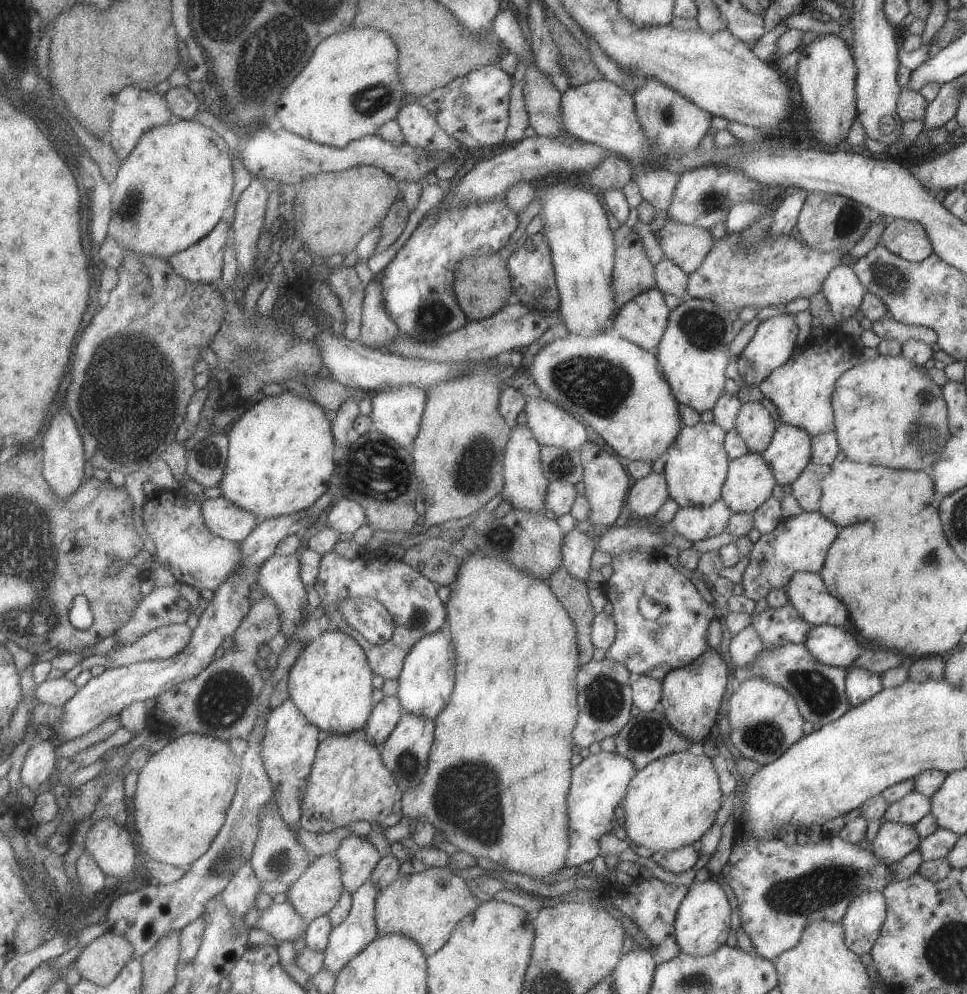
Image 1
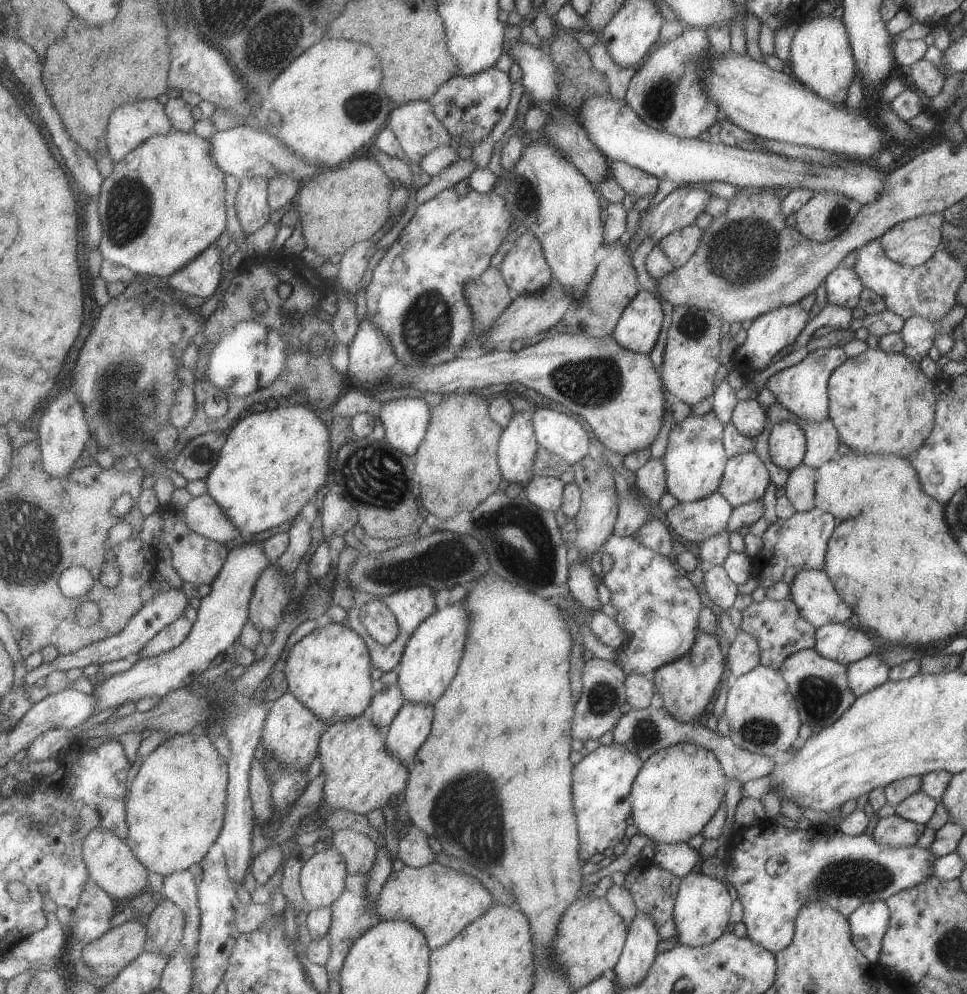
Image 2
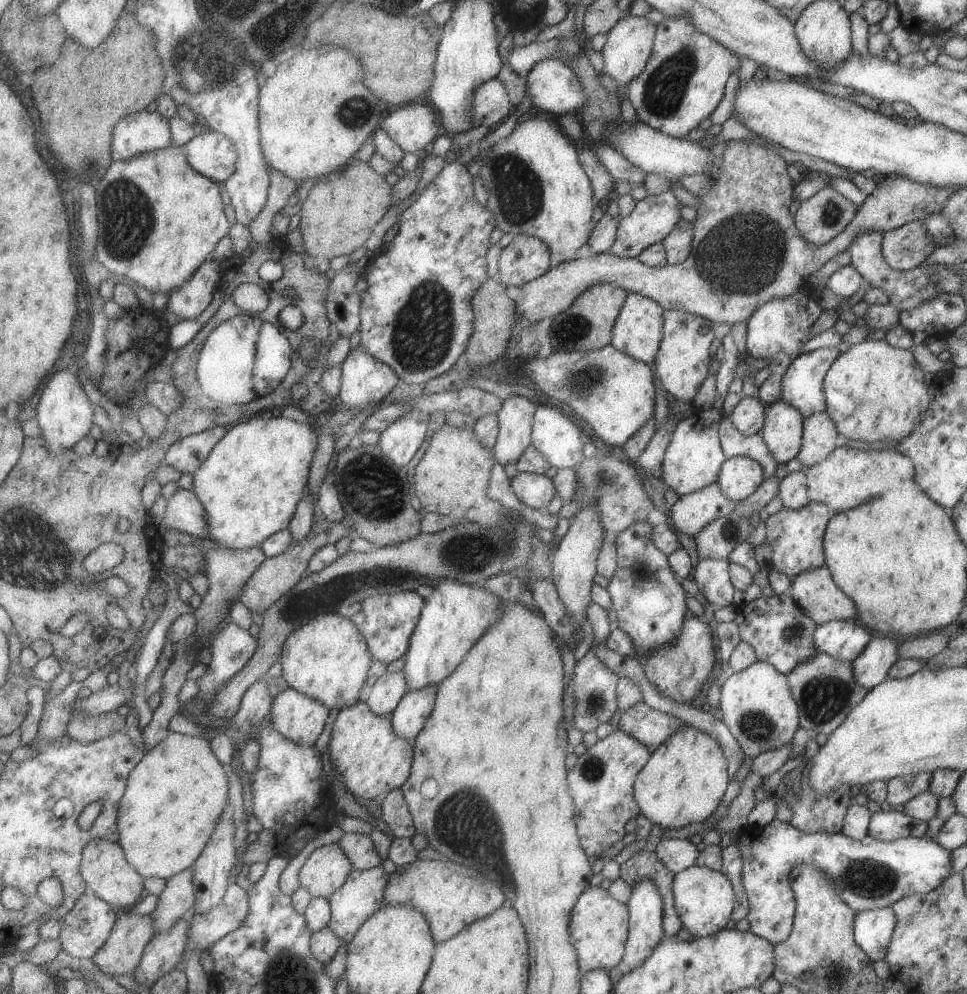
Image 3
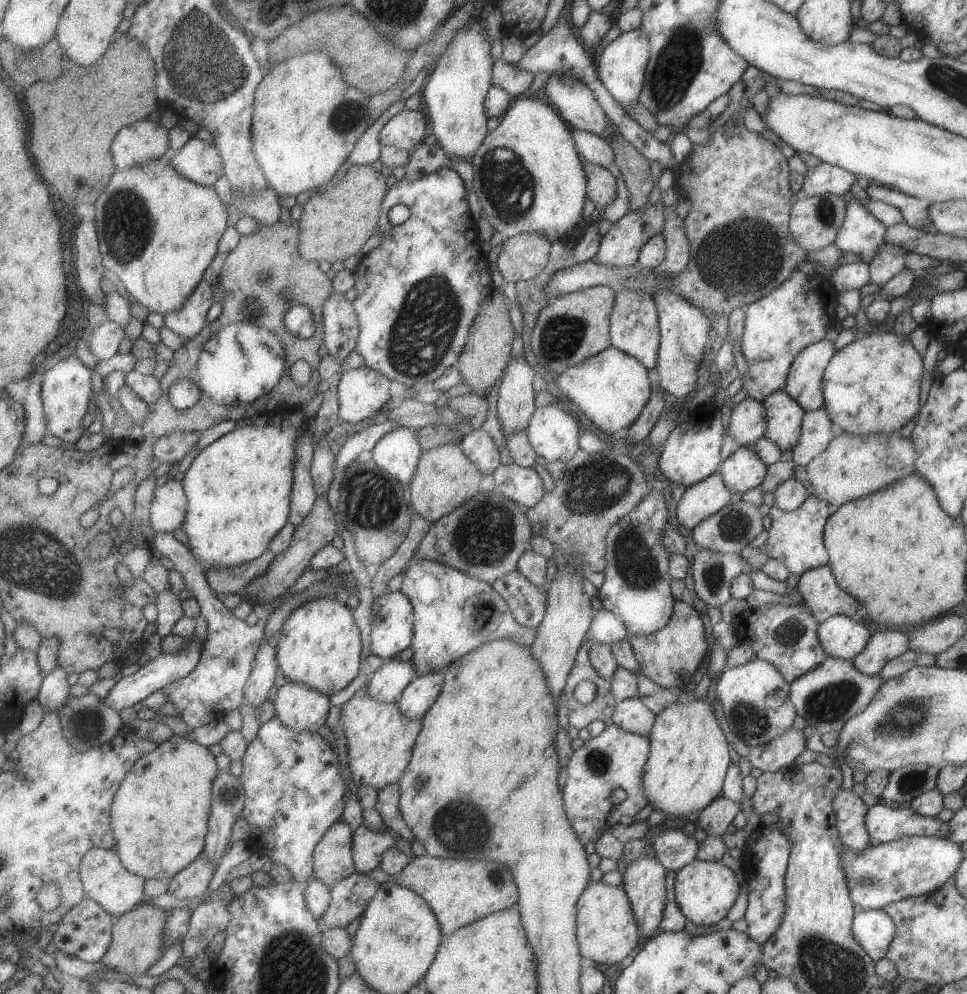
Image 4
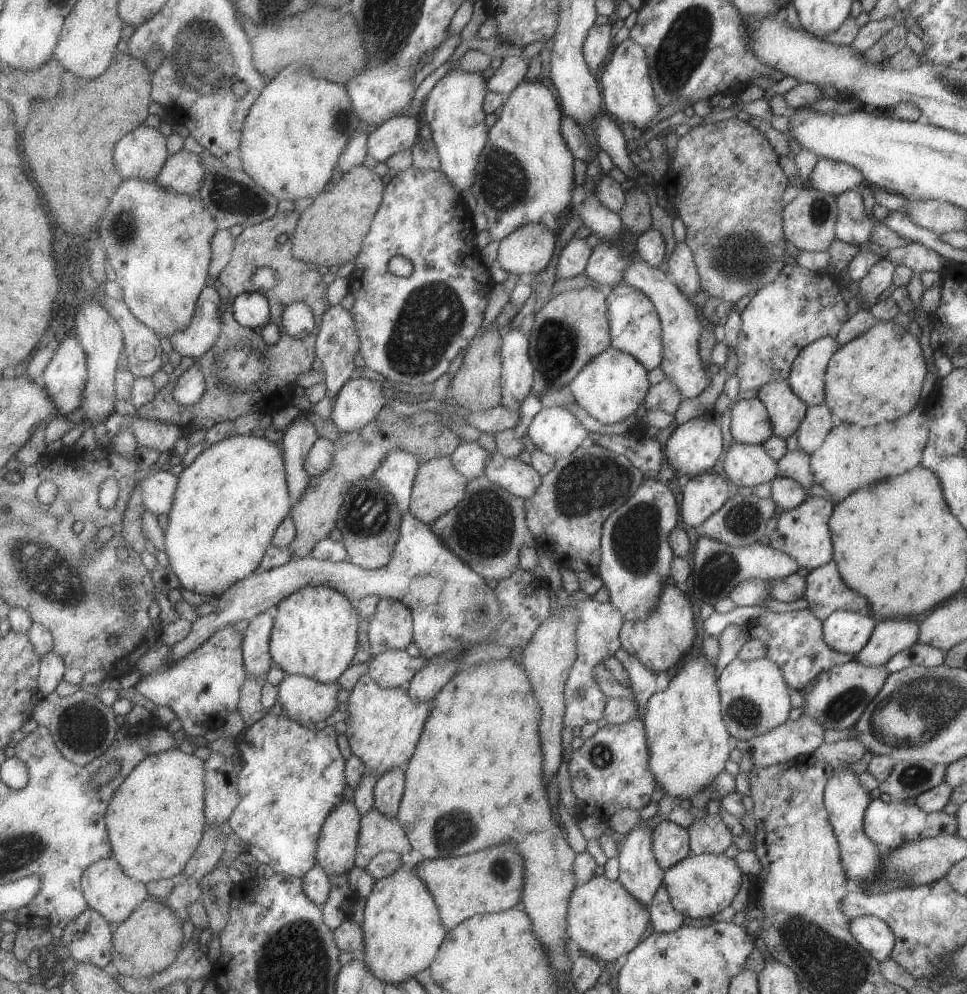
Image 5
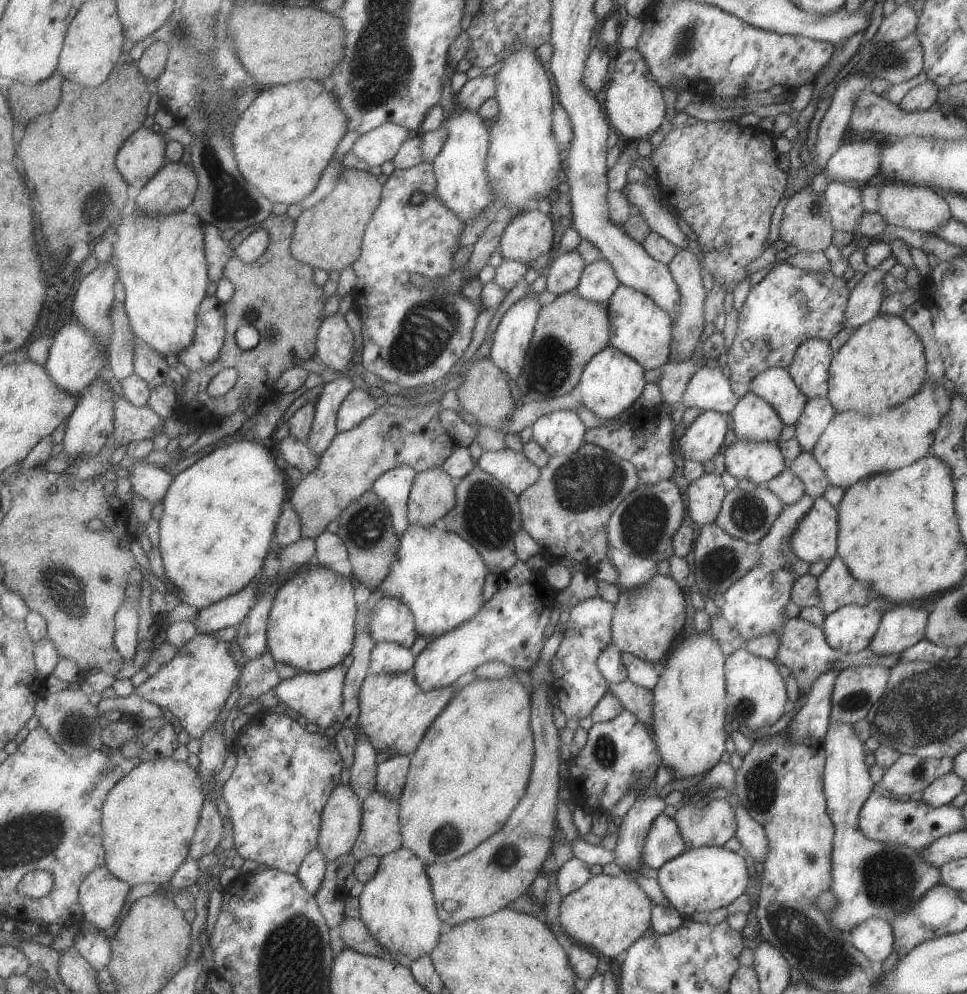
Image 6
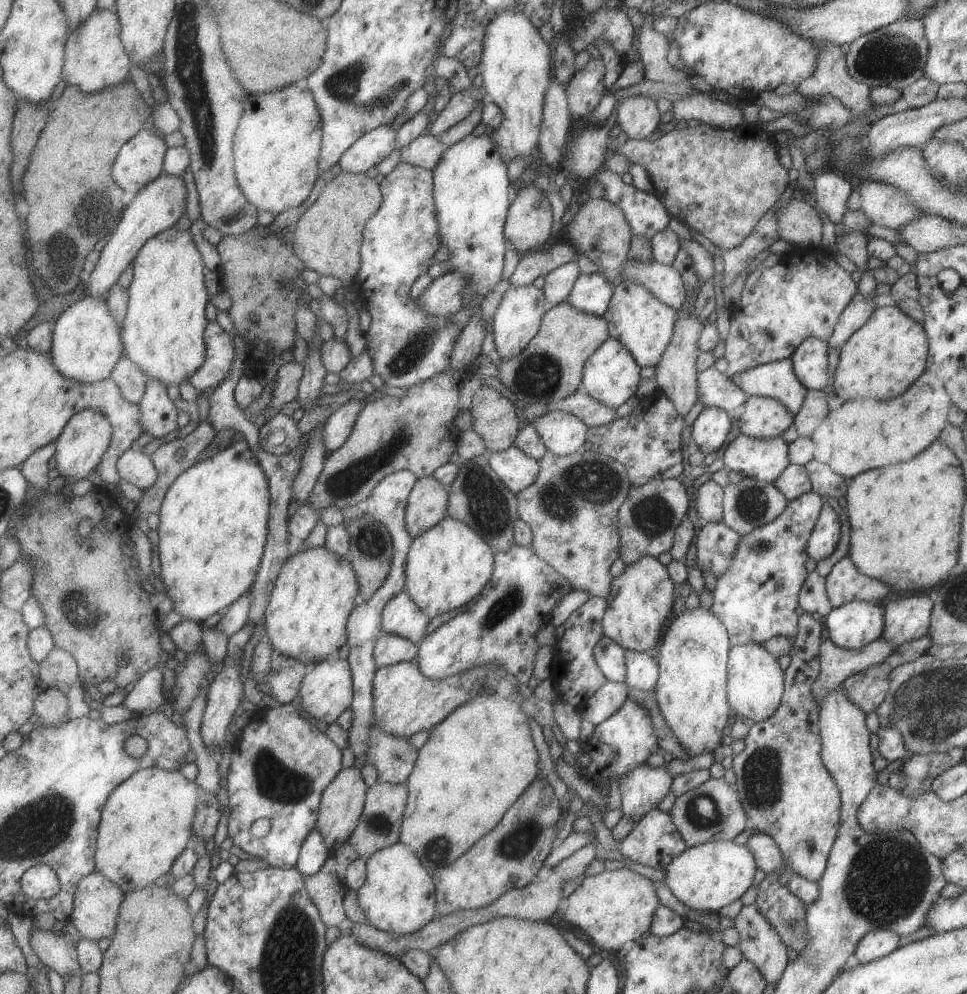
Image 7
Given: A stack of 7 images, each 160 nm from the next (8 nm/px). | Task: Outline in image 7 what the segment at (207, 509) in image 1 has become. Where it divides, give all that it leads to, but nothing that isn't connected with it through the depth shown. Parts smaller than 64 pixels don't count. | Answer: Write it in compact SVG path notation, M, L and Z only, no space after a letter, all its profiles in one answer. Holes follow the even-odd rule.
M132 448L123 454L118 460L118 471L122 480L144 491L152 489L160 475L151 454L140 452L139 448Z

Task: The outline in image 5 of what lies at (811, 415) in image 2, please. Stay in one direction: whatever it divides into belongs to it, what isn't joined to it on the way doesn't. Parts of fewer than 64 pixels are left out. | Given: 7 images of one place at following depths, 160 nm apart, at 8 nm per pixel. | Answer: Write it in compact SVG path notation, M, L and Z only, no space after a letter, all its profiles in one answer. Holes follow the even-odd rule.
M821 337L804 346L793 359L786 381L807 407L823 404L826 366L839 347L834 338Z

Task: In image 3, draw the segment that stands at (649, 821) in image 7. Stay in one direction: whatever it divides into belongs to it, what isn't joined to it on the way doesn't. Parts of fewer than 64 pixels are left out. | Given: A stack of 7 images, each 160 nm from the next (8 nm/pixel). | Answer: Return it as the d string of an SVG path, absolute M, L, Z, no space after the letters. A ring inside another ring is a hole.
M664 839L656 844L654 853L657 860L670 870L678 873L694 865L697 848L687 839Z

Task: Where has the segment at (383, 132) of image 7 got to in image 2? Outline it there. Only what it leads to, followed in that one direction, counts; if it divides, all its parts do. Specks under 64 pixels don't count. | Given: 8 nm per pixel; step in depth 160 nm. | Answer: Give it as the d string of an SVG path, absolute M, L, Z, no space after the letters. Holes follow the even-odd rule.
M415 101L396 106L389 123L407 151L408 160L421 164L423 158L456 139L435 114L431 101Z

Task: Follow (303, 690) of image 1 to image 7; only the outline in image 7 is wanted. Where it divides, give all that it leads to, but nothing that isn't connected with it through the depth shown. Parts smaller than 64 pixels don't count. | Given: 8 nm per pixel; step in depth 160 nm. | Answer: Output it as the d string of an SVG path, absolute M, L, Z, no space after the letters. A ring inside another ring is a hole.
M325 545L296 553L285 563L271 595L266 610L266 637L274 644L277 654L291 655L304 663L311 663L312 667L317 666L331 652L347 646L350 637L348 622L357 606L355 598L359 590L359 579L350 558L331 552Z

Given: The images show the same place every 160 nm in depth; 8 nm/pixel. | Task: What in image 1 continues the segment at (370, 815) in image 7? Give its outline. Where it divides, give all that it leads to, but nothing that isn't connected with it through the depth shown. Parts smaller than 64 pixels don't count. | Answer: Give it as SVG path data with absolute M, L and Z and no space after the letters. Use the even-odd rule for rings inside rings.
M347 836L336 856L341 860L346 892L354 894L368 882L379 865L381 854L367 838Z

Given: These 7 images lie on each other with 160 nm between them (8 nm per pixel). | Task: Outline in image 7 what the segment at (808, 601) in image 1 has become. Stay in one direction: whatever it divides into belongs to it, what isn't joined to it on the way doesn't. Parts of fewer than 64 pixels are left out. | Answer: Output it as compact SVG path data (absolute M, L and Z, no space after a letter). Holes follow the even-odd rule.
M847 555L832 566L824 579L826 595L833 609L851 601L877 605L890 589L886 584L861 574Z

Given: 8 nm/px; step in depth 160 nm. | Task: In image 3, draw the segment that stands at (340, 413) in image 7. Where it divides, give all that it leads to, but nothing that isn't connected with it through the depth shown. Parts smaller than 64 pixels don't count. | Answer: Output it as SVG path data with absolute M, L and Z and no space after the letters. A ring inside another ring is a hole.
M360 345L351 351L345 362L342 362L342 367L343 380L338 396L342 407L364 409L369 405L385 404L387 394L393 390L393 386L398 386L401 382L400 376L394 372L391 366L382 360L376 359L371 353L364 351L364 348Z

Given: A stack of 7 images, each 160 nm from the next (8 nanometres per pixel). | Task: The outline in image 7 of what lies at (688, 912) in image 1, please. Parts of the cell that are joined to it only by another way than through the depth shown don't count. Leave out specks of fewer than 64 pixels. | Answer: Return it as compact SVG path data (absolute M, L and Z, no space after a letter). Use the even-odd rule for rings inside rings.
M711 841L682 850L664 868L664 882L677 901L689 908L716 913L749 888L757 868L754 856L744 845L731 841Z

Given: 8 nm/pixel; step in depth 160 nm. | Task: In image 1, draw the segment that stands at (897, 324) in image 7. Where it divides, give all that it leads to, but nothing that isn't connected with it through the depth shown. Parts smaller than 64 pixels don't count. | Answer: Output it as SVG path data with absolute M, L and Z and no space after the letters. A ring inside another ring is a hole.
M879 355L874 360L859 360L833 382L830 404L839 451L855 463L880 465L894 470L923 470L931 476L931 466L949 435L946 406L941 396L941 387L934 384L923 365L912 364L901 356Z

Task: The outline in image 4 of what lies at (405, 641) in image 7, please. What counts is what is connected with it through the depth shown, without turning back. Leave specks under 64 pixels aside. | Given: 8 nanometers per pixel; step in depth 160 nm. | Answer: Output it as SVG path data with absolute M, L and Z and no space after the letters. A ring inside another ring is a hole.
M396 658L384 662L374 674L368 684L368 693L380 703L397 703L403 691L419 676L416 666L412 661L397 661Z

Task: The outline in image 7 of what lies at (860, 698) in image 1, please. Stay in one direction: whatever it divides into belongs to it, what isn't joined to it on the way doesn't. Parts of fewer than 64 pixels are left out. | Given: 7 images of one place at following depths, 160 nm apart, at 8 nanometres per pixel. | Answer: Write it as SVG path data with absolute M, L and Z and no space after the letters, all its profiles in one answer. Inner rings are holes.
M927 592L889 601L883 607L881 638L892 647L921 638L928 631L931 611Z

